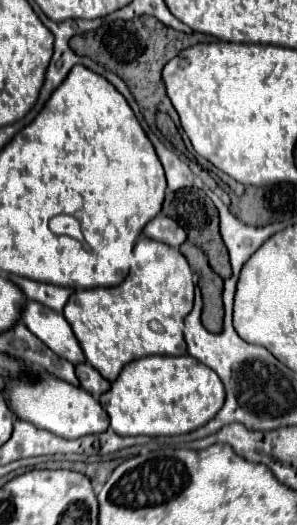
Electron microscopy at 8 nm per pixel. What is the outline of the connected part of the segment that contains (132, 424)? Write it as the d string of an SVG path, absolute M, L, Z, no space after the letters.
M144 356L126 364L110 390L100 396L118 436L178 436L204 426L224 404L224 386L218 374L202 362L184 356Z

